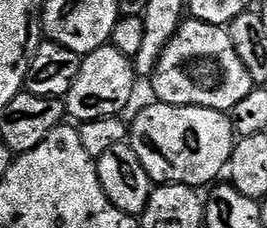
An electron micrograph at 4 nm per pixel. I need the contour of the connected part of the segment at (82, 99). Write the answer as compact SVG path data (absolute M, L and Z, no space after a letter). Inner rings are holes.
M109 44L96 48L96 52L83 57L80 72L76 80L72 80L72 88L64 99L67 115L71 119L74 117L73 121L78 124L101 118L117 118L134 98L134 82L136 75L131 58Z

